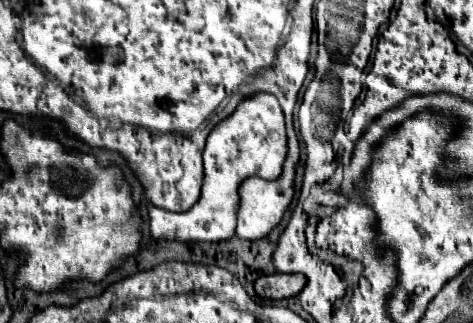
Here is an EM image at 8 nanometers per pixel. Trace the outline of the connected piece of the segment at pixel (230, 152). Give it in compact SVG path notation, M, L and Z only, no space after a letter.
M256 92L254 96L242 98L236 110L218 122L204 150L204 188L200 202L182 214L168 212L150 206L150 232L154 238L168 240L204 240L216 242L234 236L236 210L238 210L238 184L248 176L260 176L264 180L274 180L282 172L282 162L286 156L286 130L284 112L274 94Z

